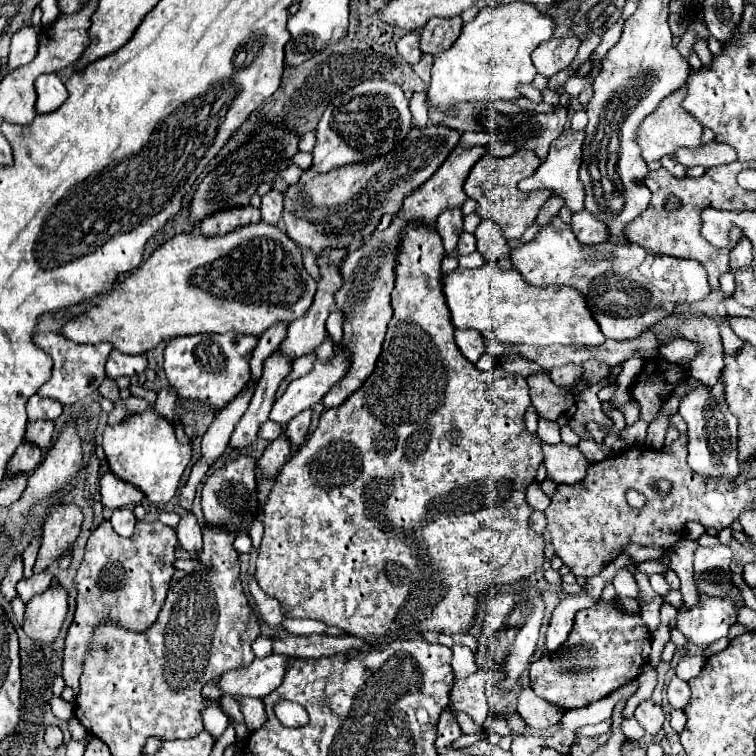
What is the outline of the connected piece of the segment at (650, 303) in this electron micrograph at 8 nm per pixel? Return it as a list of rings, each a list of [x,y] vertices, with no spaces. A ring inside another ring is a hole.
[[[557,216],[531,242],[511,250],[511,264],[533,286],[563,284],[581,290],[601,332],[611,340],[637,338],[645,328],[669,314],[669,310],[659,310],[659,306],[697,302],[711,292],[707,272],[703,272],[695,260],[647,254],[635,244],[615,246],[601,242],[595,246],[583,246],[573,236],[571,226],[563,224]]]

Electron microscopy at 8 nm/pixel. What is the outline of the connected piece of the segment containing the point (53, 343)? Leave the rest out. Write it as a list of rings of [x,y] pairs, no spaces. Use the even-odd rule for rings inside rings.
[[[55,332],[35,334],[33,342],[43,352],[47,352],[53,360],[53,376],[39,388],[39,396],[59,400],[63,406],[71,406],[101,386],[101,382],[105,378],[105,362],[109,358],[109,352],[113,350],[111,344],[107,344],[107,342],[95,344],[95,346],[93,344],[75,344]]]

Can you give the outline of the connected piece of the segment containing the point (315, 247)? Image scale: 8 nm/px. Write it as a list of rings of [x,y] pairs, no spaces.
[[[443,124],[427,126],[425,132],[413,128],[393,152],[379,160],[351,164],[327,174],[319,174],[315,168],[305,170],[301,180],[285,192],[283,220],[287,224],[287,236],[299,248],[309,248],[315,256],[327,248],[351,248],[357,236],[369,236],[385,212],[395,214],[403,198],[431,178],[451,154],[459,136],[457,130]]]

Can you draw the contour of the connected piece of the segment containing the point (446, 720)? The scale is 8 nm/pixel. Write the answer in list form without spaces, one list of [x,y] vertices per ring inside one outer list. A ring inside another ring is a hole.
[[[451,708],[443,710],[443,714],[441,714],[441,718],[439,718],[439,724],[437,724],[437,742],[435,742],[435,746],[437,746],[437,748],[447,748],[447,746],[451,746],[461,734],[463,734],[463,732],[461,732],[457,720],[453,718]]]

